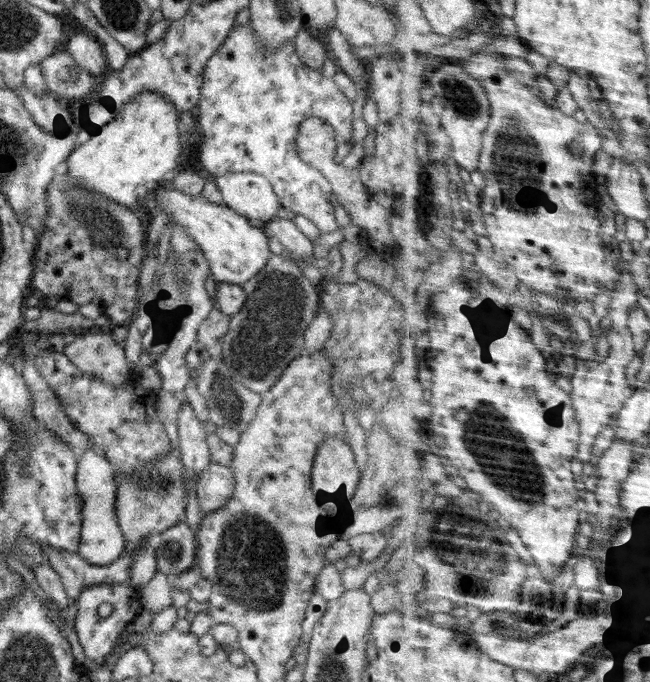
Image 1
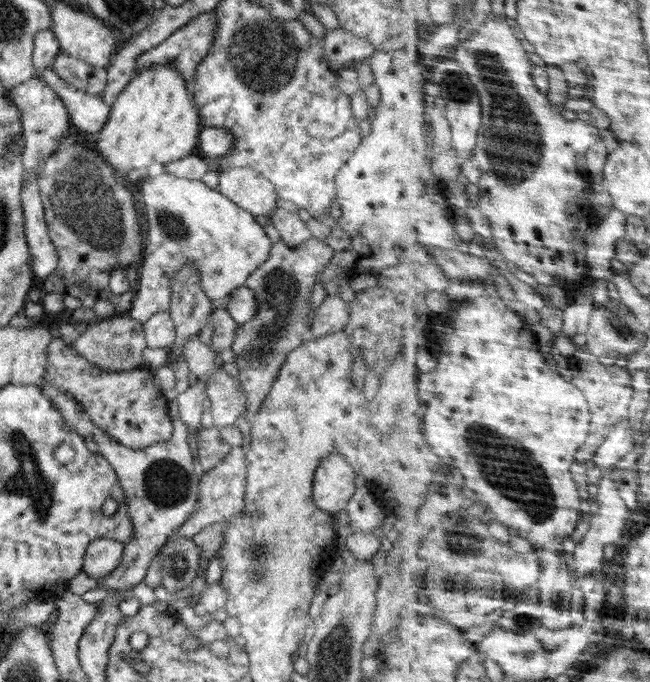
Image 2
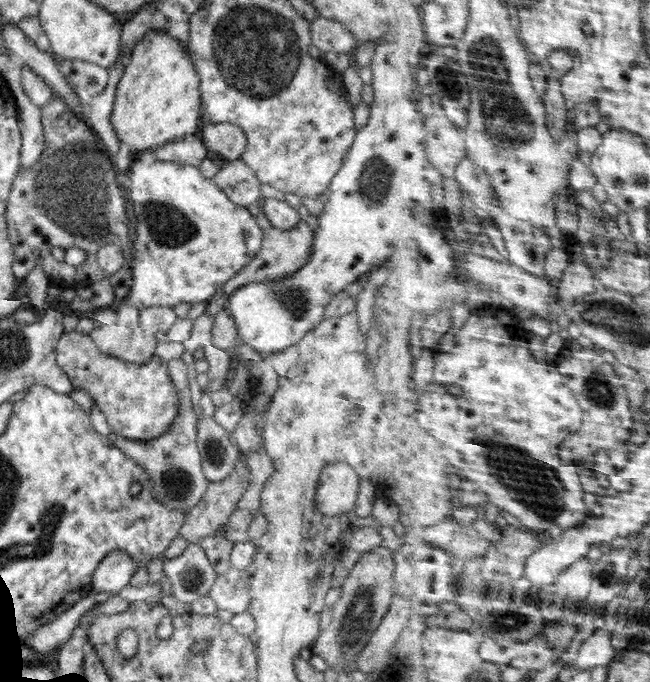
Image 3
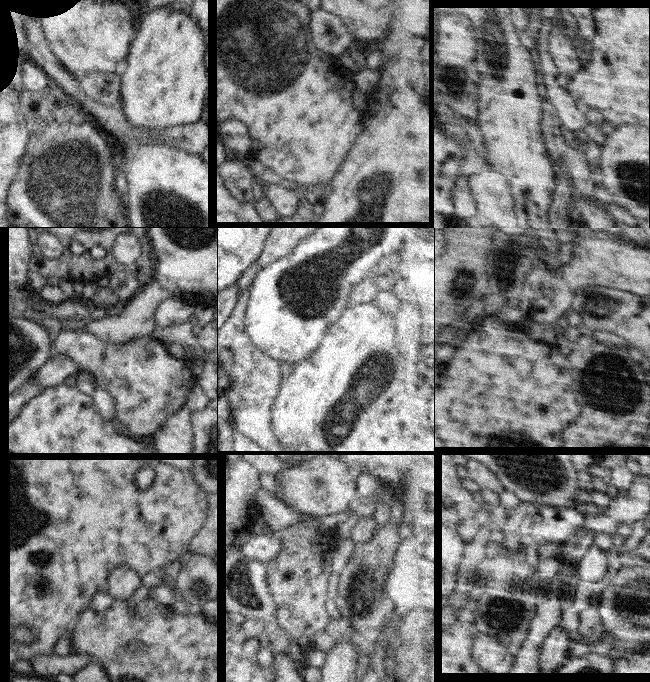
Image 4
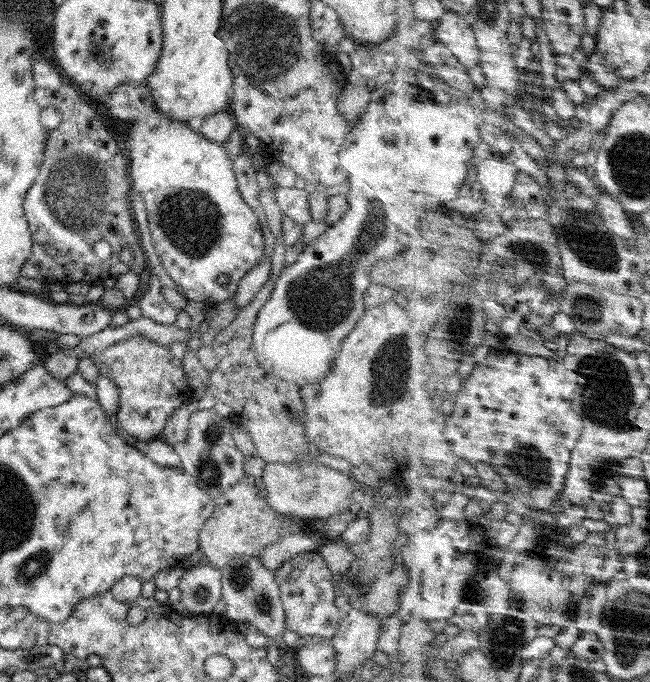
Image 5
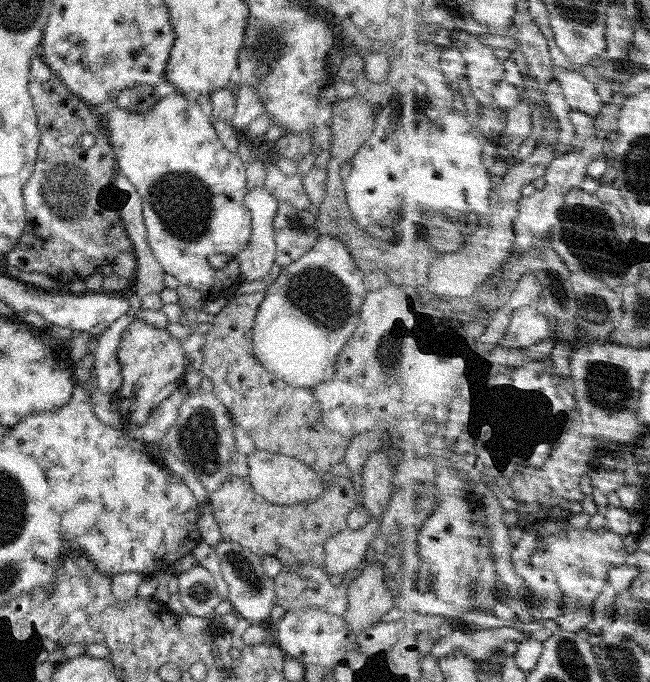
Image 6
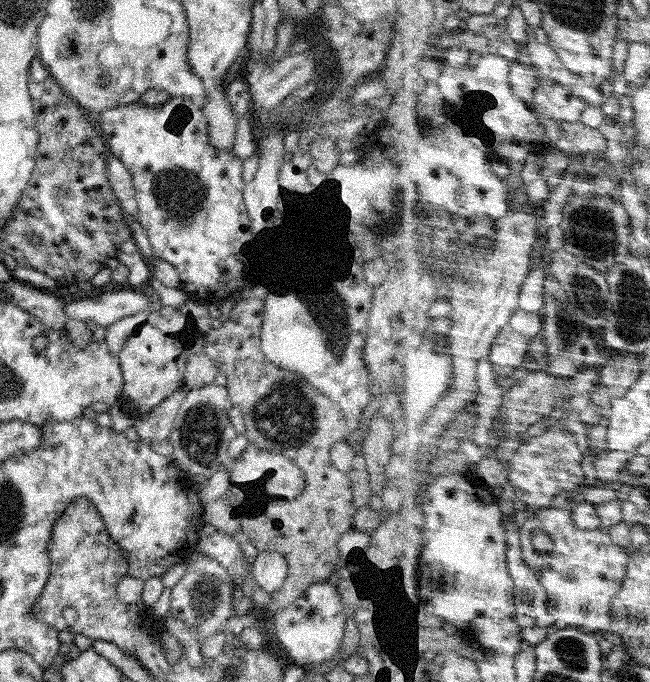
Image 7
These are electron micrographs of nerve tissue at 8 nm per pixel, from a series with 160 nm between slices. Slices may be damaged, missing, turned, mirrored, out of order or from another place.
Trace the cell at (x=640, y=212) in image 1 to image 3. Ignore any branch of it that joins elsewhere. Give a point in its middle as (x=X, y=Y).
(x=634, y=178)

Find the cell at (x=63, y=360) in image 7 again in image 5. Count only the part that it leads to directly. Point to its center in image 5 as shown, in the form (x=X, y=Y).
(x=36, y=390)

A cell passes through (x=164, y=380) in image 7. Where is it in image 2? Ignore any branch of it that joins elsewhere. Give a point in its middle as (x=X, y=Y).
(x=127, y=406)

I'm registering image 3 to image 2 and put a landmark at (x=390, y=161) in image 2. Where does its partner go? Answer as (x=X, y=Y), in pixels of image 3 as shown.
(x=382, y=159)

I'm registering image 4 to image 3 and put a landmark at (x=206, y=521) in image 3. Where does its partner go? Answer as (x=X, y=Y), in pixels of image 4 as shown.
(x=208, y=524)

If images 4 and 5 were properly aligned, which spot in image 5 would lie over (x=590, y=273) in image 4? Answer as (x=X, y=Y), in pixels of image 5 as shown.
(x=582, y=275)

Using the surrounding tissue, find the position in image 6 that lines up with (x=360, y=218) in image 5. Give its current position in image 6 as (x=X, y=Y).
(x=353, y=212)

